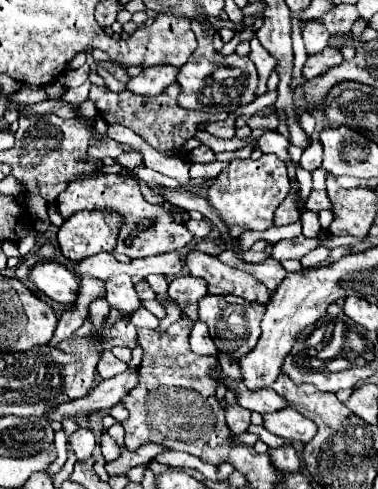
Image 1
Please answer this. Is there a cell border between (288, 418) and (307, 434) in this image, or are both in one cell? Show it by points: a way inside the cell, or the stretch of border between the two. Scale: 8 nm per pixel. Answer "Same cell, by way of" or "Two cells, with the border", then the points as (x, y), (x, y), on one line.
Same cell, by way of (308, 431)

